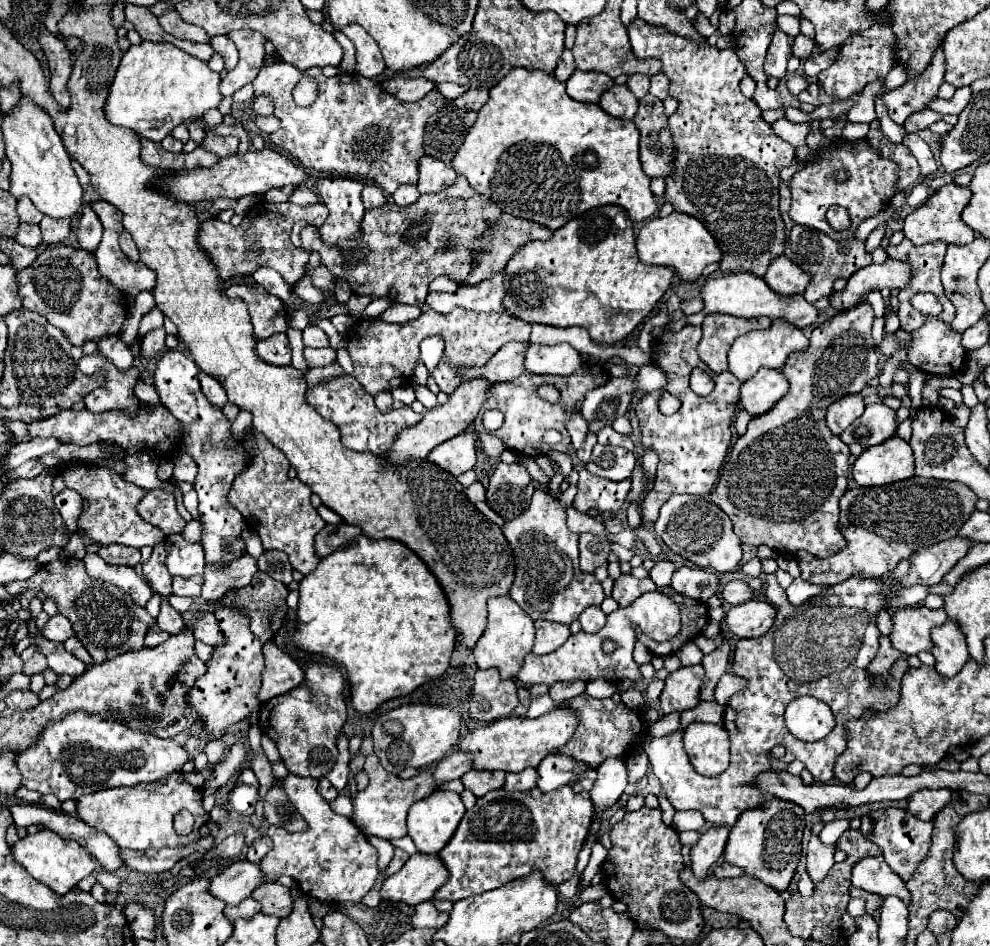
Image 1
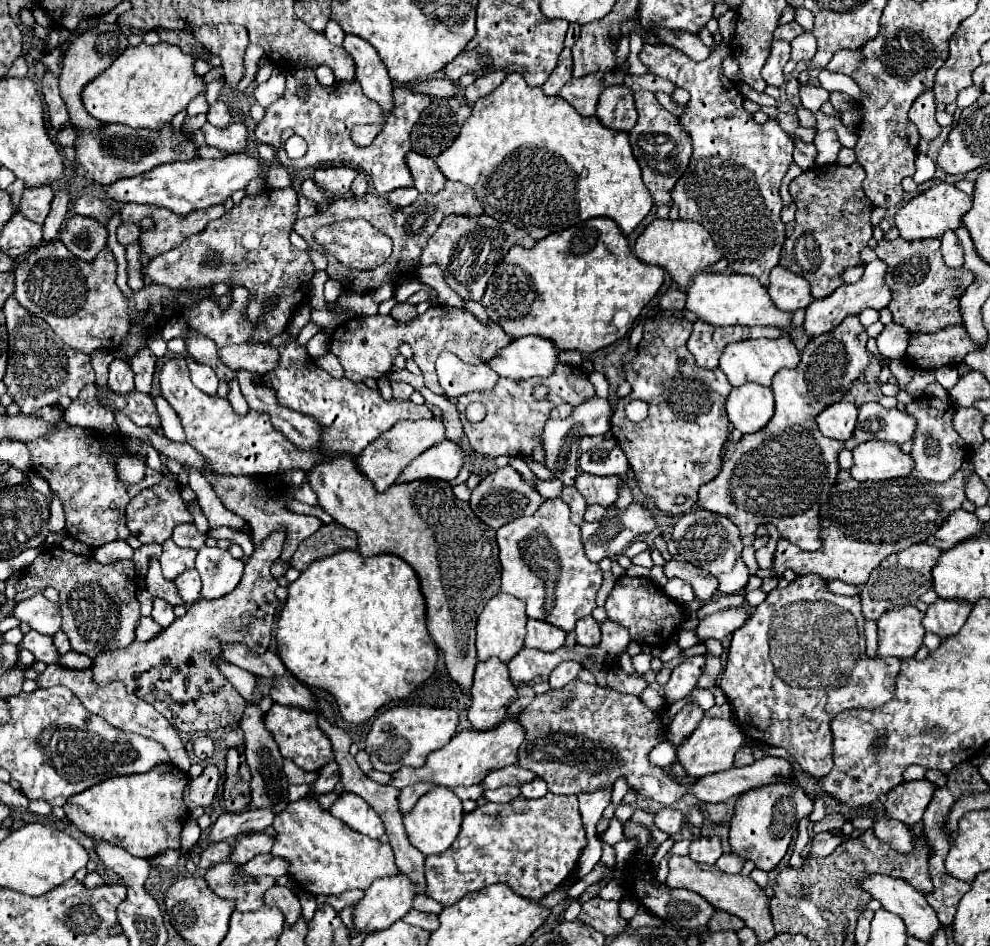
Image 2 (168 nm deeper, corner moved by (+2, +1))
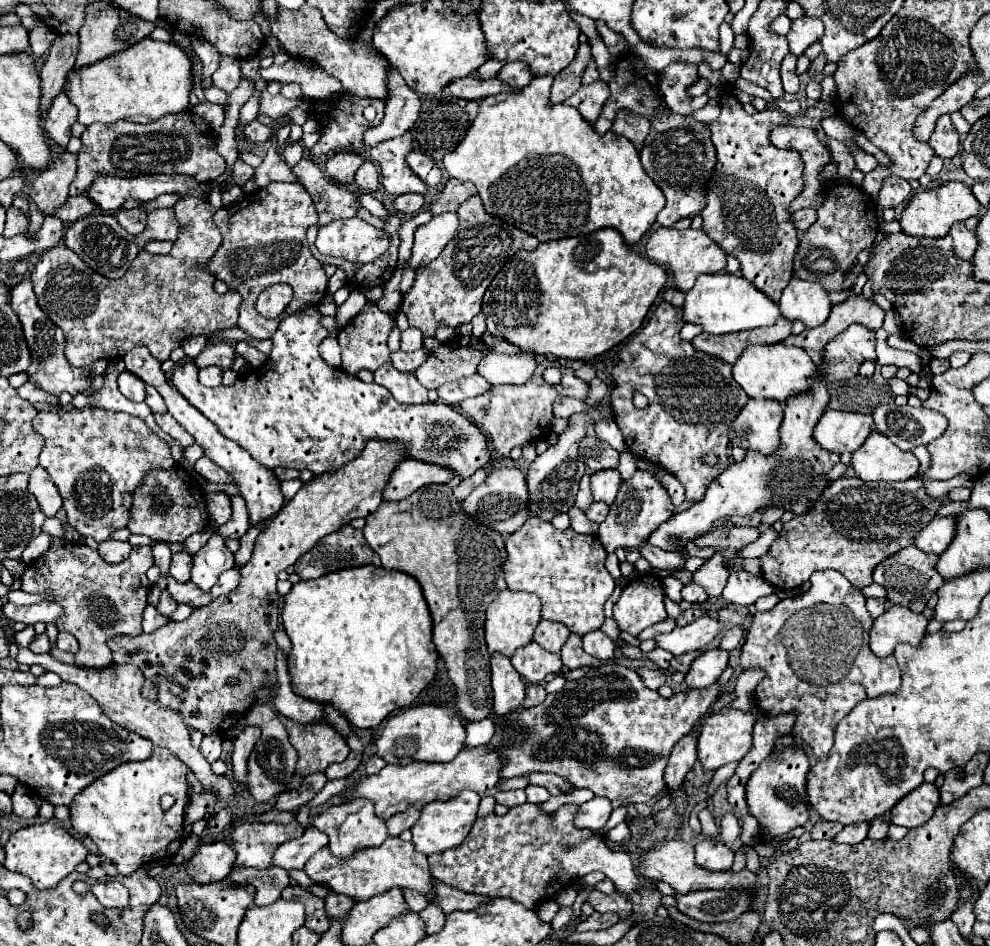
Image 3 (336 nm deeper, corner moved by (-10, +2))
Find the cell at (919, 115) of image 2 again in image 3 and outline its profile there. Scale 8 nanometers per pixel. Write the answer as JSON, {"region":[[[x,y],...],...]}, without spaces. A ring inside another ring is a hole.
{"region":[[[947,114],[937,120],[929,146],[933,148],[935,156],[939,156],[941,160],[951,160],[959,152],[959,134],[953,128],[953,122]]]}

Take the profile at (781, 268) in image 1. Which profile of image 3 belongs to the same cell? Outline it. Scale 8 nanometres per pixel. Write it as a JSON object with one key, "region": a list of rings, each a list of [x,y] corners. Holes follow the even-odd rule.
{"region":[[[791,278],[779,300],[781,316],[787,320],[801,320],[805,328],[821,326],[831,314],[831,300],[819,282]]]}

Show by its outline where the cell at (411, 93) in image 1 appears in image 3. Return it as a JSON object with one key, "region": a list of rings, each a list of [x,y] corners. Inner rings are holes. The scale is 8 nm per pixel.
{"region":[[[473,76],[453,80],[449,84],[449,90],[451,90],[453,96],[463,98],[463,100],[479,100],[479,98],[485,98],[485,96],[495,96],[499,92],[517,92],[511,86],[503,86],[503,82],[499,82],[497,78],[491,78],[491,80],[479,78],[477,80]]]}

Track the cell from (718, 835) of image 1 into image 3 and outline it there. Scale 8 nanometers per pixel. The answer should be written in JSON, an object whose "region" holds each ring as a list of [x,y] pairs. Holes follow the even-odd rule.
{"region":[[[703,840],[695,846],[695,862],[705,870],[725,872],[733,864],[733,850],[717,840]]]}

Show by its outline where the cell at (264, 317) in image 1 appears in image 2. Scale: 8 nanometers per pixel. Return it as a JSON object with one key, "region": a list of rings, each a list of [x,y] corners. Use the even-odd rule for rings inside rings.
{"region":[[[231,287],[231,303],[227,309],[221,310],[210,299],[203,299],[185,311],[187,323],[211,337],[219,347],[245,343],[257,329],[257,323],[247,319],[247,289]]]}

